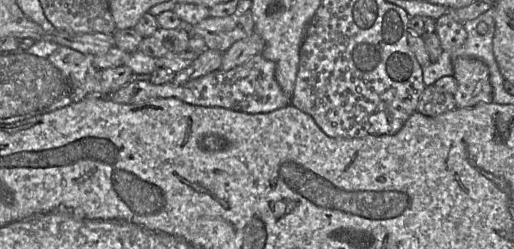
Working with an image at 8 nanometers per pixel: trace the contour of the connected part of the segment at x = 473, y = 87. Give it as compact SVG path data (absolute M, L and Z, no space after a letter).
M466 57L454 59L452 76L457 82L454 94L456 108L471 108L493 102L489 68L481 60Z

